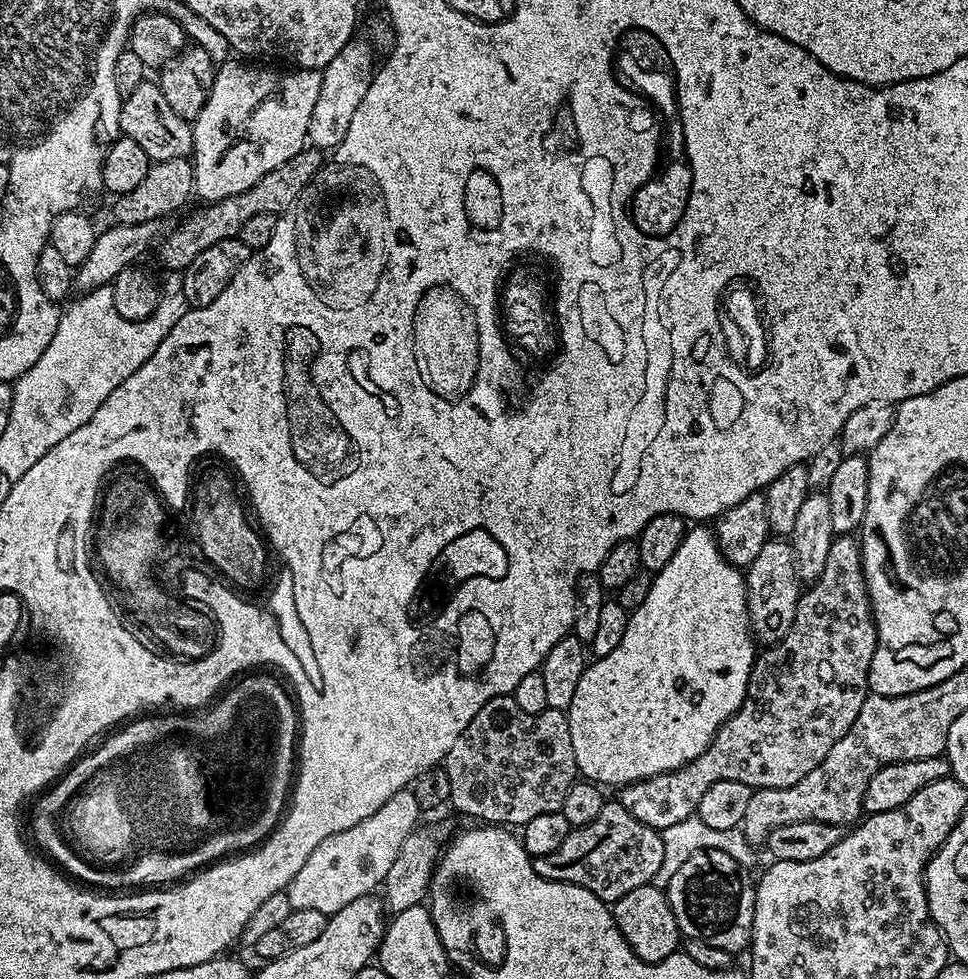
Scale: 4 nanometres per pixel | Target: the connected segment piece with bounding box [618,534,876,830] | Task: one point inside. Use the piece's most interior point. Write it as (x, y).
(803, 693)

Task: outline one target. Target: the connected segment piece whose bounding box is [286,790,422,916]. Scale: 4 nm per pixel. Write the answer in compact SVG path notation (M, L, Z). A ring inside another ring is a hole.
M405 790L394 794L374 814L363 816L358 826L328 833L326 839L320 840L311 854L304 857L301 870L289 881L286 891L292 909L318 910L329 916L354 899L373 893L387 876L402 842L418 828L420 816L418 798L414 798L411 790Z

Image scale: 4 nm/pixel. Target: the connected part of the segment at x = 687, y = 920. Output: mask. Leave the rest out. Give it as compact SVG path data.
M707 848L696 854L690 855L682 866L678 867L678 872L674 874L673 878L667 886L668 901L670 902L670 910L674 910L674 918L680 927L681 937L690 940L701 940L702 942L710 942L712 946L716 946L721 950L726 950L733 954L739 954L740 951L747 949L752 942L752 927L754 926L754 902L756 901L756 886L753 877L748 877L749 873L741 868L740 863L735 860L730 854L724 853L722 850L716 848Z

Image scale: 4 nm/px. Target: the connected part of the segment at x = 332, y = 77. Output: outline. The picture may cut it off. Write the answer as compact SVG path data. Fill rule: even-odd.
M354 38L321 71L320 94L312 111L307 137L315 149L334 150L349 132L350 121L365 97L376 68L373 53L375 54L375 51L369 41Z

